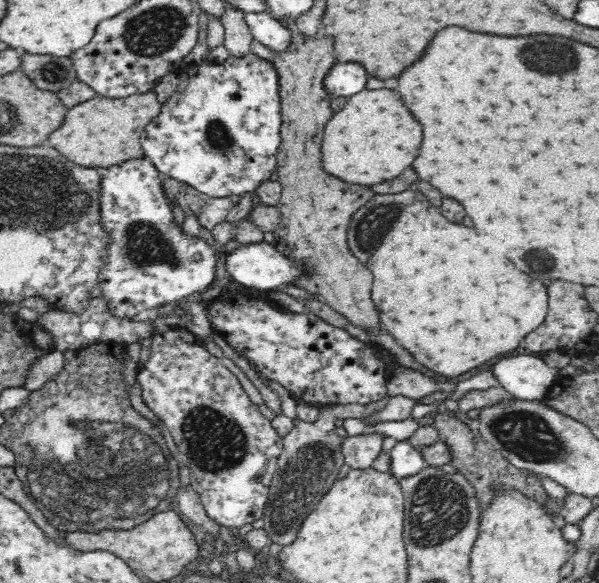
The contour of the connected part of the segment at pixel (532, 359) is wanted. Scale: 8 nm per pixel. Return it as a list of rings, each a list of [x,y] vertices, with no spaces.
[[[514,356],[494,364],[499,384],[514,398],[526,401],[542,400],[558,380],[557,371],[535,356]]]

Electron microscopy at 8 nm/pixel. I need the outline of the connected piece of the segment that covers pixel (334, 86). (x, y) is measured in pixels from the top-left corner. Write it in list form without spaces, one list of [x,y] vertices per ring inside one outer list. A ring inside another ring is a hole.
[[[346,62],[346,64],[336,64],[330,69],[324,79],[324,88],[332,97],[352,96],[364,90],[366,80],[368,80],[368,74],[360,64]]]

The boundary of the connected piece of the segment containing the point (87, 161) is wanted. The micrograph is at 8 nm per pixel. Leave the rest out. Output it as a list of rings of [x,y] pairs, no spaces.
[[[154,90],[142,94],[108,98],[96,95],[86,102],[70,107],[58,130],[48,136],[47,144],[81,167],[108,168],[126,160],[145,157],[141,134],[145,126],[158,116],[162,103]]]

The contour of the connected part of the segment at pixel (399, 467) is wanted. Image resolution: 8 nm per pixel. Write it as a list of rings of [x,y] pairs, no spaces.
[[[413,439],[397,441],[389,452],[390,472],[398,480],[415,475],[424,468],[422,453],[414,449],[412,442]]]

